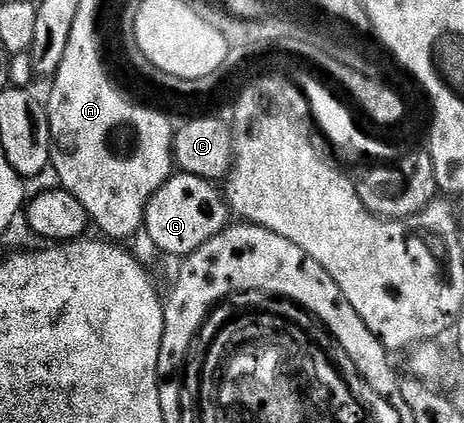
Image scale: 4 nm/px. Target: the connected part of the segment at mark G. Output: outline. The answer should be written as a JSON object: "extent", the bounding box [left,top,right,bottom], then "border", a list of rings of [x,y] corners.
{"extent":[143,173,230,257],"border":[[[183,173],[173,174],[171,179],[167,179],[154,193],[154,197],[148,200],[148,208],[144,214],[143,230],[148,231],[148,239],[160,251],[165,251],[168,255],[178,255],[185,257],[198,250],[204,242],[210,241],[219,231],[223,230],[230,223],[230,208],[228,200],[222,194],[215,182],[203,179],[197,175],[186,175]]]}

